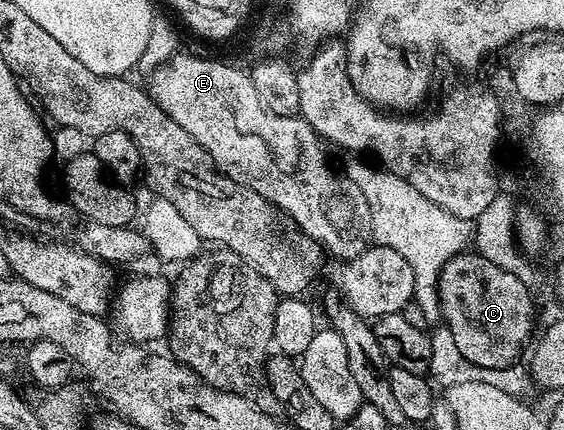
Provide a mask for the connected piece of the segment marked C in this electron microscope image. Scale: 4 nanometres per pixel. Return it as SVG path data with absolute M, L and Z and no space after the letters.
M463 253L452 257L438 278L438 300L442 306L441 318L451 331L457 348L475 365L488 369L500 369L519 362L518 354L531 342L534 331L534 299L530 296L528 283L516 273L488 261L477 253Z

